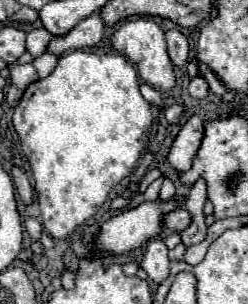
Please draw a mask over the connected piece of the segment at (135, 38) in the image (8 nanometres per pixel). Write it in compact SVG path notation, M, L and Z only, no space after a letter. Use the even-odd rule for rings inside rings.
M137 18L137 20L127 20L127 22L123 22L123 24L115 30L111 42L113 42L113 48L115 48L115 50L119 50L123 56L127 56L127 58L137 66L139 76L141 76L147 84L155 86L157 90L171 90L171 88L175 88L177 82L175 82L173 62L171 62L171 58L169 58L169 54L167 54L165 34L163 34L163 30L161 30L153 20L149 20L149 18Z

